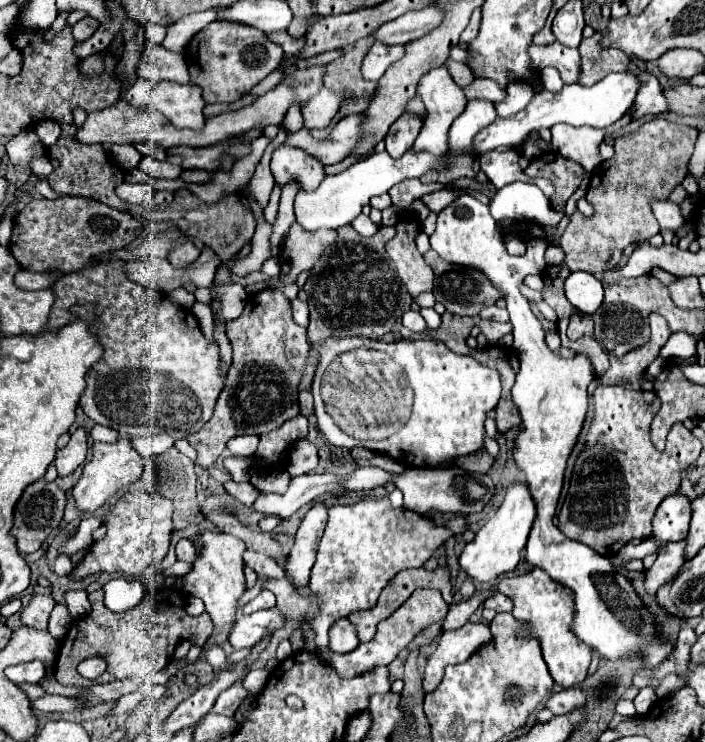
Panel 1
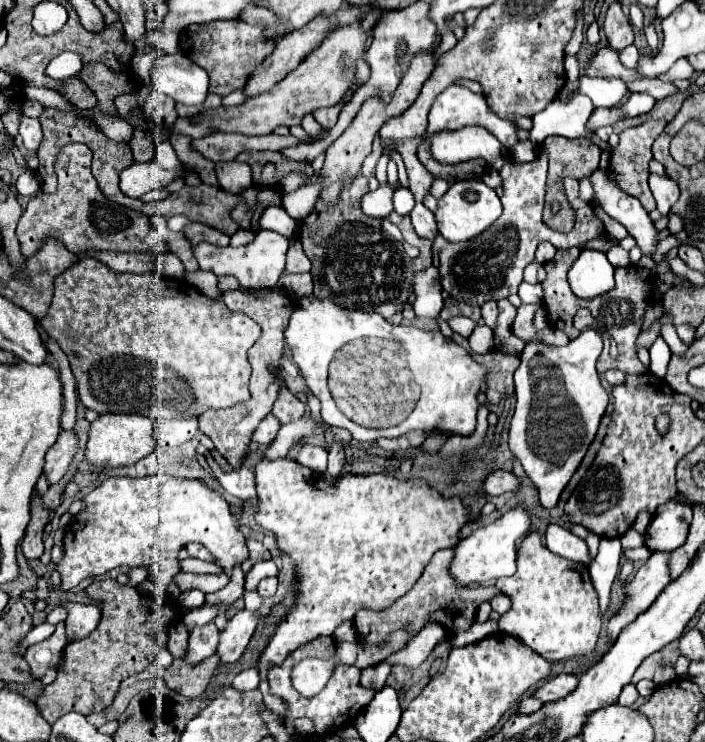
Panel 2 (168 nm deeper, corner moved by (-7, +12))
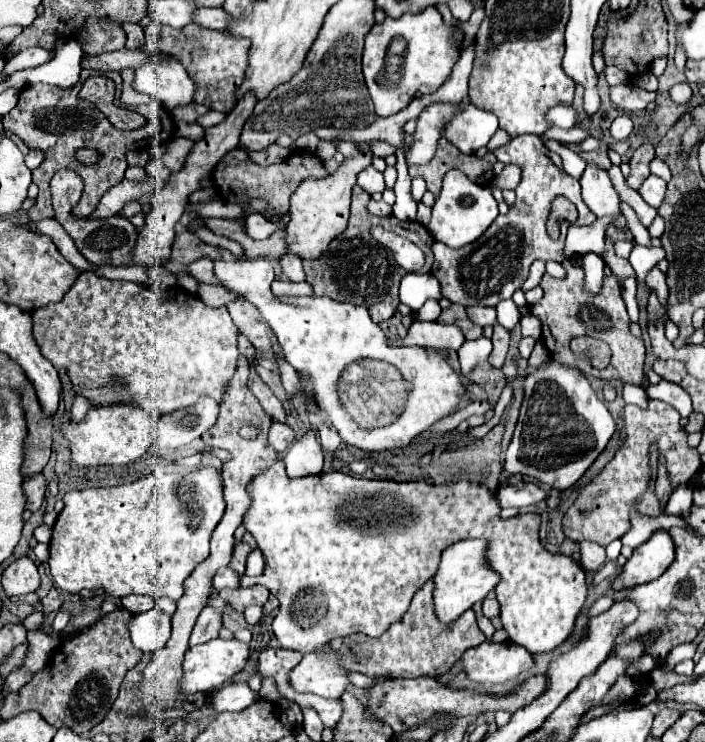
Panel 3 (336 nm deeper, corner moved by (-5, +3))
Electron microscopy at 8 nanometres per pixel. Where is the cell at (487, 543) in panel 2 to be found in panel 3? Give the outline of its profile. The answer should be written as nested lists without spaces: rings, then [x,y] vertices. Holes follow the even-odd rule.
[[[472,539],[472,541],[458,541],[442,551],[442,561],[438,567],[438,573],[434,575],[434,605],[436,615],[440,621],[450,623],[456,617],[460,617],[466,609],[470,609],[476,601],[482,601],[496,585],[498,585],[498,573],[488,565],[486,561],[486,539]]]

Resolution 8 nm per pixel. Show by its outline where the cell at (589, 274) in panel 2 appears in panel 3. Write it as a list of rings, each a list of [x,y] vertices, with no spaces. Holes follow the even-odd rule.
[[[586,253],[586,255],[582,255],[584,287],[586,287],[588,293],[598,293],[598,291],[602,291],[604,267],[606,267],[606,263],[602,261],[600,255],[594,255],[594,253]]]

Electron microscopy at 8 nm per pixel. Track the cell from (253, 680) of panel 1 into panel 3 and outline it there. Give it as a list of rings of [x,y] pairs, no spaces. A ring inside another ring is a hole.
[[[230,683],[214,691],[212,703],[216,711],[242,711],[258,699],[258,693],[252,691],[246,683]]]

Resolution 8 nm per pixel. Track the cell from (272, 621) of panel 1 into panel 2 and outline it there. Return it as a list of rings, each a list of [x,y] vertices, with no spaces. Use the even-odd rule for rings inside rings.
[[[240,610],[228,620],[226,628],[220,632],[220,642],[216,648],[220,666],[234,664],[244,654],[248,640],[252,638],[252,634],[256,630],[258,620],[260,620],[260,614],[254,614],[248,610]]]

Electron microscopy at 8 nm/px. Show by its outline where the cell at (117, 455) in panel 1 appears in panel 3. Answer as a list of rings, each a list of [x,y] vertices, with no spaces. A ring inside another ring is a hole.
[[[110,405],[90,407],[82,423],[62,423],[60,433],[68,437],[72,449],[72,461],[82,467],[98,465],[126,465],[138,461],[152,445],[150,417],[134,405]]]

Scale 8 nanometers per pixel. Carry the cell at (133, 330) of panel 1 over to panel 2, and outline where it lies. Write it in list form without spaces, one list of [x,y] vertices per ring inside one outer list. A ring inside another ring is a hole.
[[[82,256],[80,262],[72,264],[64,274],[60,274],[56,278],[56,290],[54,290],[54,298],[50,304],[48,314],[40,320],[40,326],[44,328],[44,332],[54,338],[58,342],[58,346],[62,348],[62,352],[68,356],[70,360],[70,368],[72,374],[76,378],[78,384],[78,396],[80,402],[90,408],[96,410],[98,414],[104,412],[118,412],[118,414],[144,414],[150,416],[152,420],[156,418],[176,418],[176,416],[196,416],[202,414],[210,408],[230,408],[238,402],[248,400],[250,392],[248,392],[248,380],[250,380],[250,364],[248,364],[248,356],[246,352],[254,346],[254,342],[260,336],[260,326],[250,320],[246,314],[242,312],[232,312],[228,310],[228,306],[222,300],[212,300],[206,298],[198,288],[194,288],[192,284],[184,282],[184,280],[176,280],[176,278],[164,278],[160,274],[118,274],[112,272],[106,264],[98,262],[96,258],[88,258]]]

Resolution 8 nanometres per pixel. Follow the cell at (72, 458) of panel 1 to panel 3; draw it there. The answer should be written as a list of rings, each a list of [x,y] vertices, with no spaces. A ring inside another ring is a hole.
[[[36,473],[34,477],[30,477],[30,479],[26,479],[26,483],[24,483],[24,491],[26,491],[26,495],[28,495],[28,509],[30,511],[38,511],[40,507],[42,507],[42,503],[44,503],[44,495],[46,495],[46,477],[44,477],[44,473]]]

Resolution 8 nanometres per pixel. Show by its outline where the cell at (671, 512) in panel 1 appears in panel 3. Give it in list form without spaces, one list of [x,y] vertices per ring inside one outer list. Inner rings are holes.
[[[660,529],[656,531],[646,543],[634,549],[632,557],[624,565],[624,573],[618,575],[614,581],[614,589],[634,587],[648,583],[662,575],[674,561],[674,541],[670,537],[670,531]]]

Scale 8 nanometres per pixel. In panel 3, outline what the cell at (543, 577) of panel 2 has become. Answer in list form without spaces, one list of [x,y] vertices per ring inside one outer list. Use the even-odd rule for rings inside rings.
[[[276,461],[270,469],[266,469],[262,475],[254,477],[254,481],[250,483],[250,495],[252,495],[252,507],[248,509],[248,513],[244,515],[244,527],[252,533],[252,537],[256,539],[260,551],[266,557],[266,569],[262,573],[262,577],[248,577],[242,575],[240,577],[240,586],[247,588],[253,585],[262,583],[264,587],[270,589],[270,593],[274,593],[280,599],[280,611],[272,621],[272,631],[280,643],[280,649],[290,649],[290,651],[302,651],[302,653],[312,653],[316,649],[320,649],[322,645],[330,643],[336,637],[344,637],[350,633],[366,633],[370,637],[380,637],[382,633],[386,633],[386,629],[396,623],[406,609],[410,607],[410,601],[416,593],[418,587],[424,585],[424,581],[428,581],[432,577],[432,569],[438,567],[442,549],[450,547],[452,543],[458,543],[462,539],[476,539],[476,537],[484,537],[490,541],[488,547],[488,561],[492,565],[492,569],[496,569],[502,577],[502,581],[496,585],[496,599],[500,603],[500,619],[502,619],[502,627],[508,633],[508,639],[516,645],[522,645],[530,655],[542,655],[542,653],[552,653],[554,649],[558,649],[574,631],[576,619],[582,613],[582,607],[586,603],[588,597],[588,585],[586,585],[586,573],[584,569],[572,561],[566,555],[552,555],[548,553],[538,539],[538,525],[540,525],[540,517],[536,513],[526,513],[514,519],[500,519],[500,507],[498,501],[494,497],[494,493],[490,493],[484,485],[476,485],[476,483],[468,483],[468,481],[460,481],[460,483],[452,483],[452,485],[428,485],[424,481],[410,481],[410,483],[396,483],[396,481],[382,481],[382,479],[358,479],[352,475],[344,475],[340,471],[330,471],[330,473],[320,473],[320,475],[310,475],[310,477],[296,477],[290,479],[284,471],[284,463]]]

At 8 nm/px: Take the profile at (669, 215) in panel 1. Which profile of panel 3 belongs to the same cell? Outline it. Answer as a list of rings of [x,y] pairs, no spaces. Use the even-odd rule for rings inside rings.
[[[650,175],[650,177],[642,183],[642,187],[640,187],[638,193],[644,197],[644,201],[646,201],[648,205],[652,205],[652,207],[658,209],[658,207],[662,205],[664,197],[666,197],[666,181],[660,179],[660,177],[656,177],[656,175]]]

